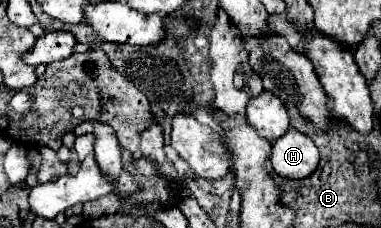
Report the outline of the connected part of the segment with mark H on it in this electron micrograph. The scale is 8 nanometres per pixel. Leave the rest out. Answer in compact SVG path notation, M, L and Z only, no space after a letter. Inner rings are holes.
M294 128L272 142L270 162L274 172L282 178L302 180L306 176L312 176L318 160L318 148L314 146L314 142Z

